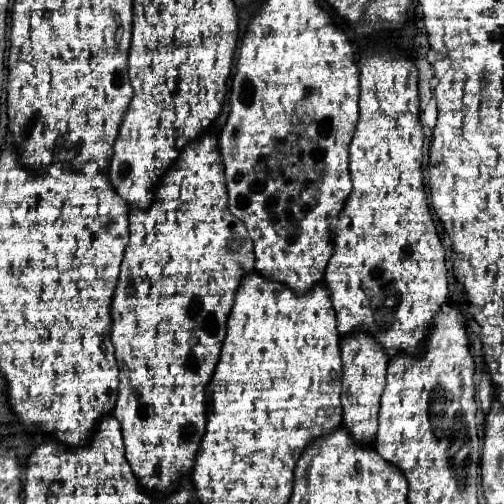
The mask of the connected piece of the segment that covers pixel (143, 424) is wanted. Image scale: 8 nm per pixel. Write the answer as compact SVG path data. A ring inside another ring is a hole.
M210 130L210 132L200 134L200 138L192 140L188 146L184 146L180 150L176 162L164 172L164 176L160 176L160 180L154 188L152 206L146 208L146 210L140 210L140 208L130 210L130 242L128 242L126 252L124 252L120 278L118 278L118 286L116 286L114 300L112 300L112 332L110 332L110 338L112 338L112 344L116 348L116 360L118 360L118 366L120 366L120 386L118 386L118 402L116 402L116 408L114 408L114 416L118 418L118 422L122 426L126 460L132 466L134 476L150 492L164 492L164 496L166 496L172 486L176 488L176 484L180 482L180 476L184 476L186 472L192 470L196 448L200 446L200 436L204 436L204 412L206 412L204 388L208 384L208 378L212 378L212 372L214 372L214 368L218 364L218 358L220 358L220 344L224 340L226 318L228 318L228 312L232 310L234 292L240 284L240 278L244 274L248 274L252 268L254 268L252 240L250 240L250 236L244 228L244 222L238 220L236 216L232 216L230 210L228 210L228 192L226 192L226 184L224 184L222 156L218 152L218 138L216 138L216 132Z

